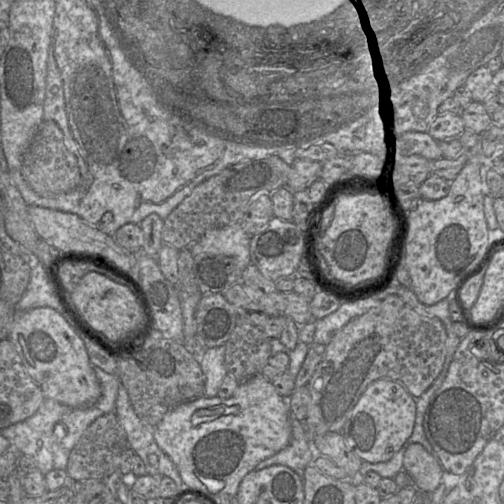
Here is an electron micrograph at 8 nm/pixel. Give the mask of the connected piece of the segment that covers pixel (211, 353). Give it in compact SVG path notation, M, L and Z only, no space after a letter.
M225 347L206 348L200 359L205 375L204 396L216 397L223 379L228 374L225 367Z

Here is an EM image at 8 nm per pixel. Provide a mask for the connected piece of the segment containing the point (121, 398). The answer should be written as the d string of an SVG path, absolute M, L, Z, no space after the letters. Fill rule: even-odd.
M122 385L118 389L114 413L125 430L130 448L145 463L148 475L171 478L179 489L184 488L186 485L182 482L177 467L155 441L155 428L136 415L128 392Z

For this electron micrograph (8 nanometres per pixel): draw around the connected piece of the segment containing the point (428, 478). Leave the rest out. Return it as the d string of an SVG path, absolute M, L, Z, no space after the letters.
M421 444L405 445L403 469L412 477L416 486L425 492L434 492L442 483L442 466Z

